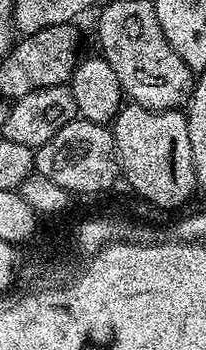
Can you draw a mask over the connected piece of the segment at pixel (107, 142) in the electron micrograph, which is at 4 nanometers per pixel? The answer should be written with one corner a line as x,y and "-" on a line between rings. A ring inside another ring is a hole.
75,117
74,121
64,124
48,144
37,147
34,156
34,169
37,173
48,176
52,184
60,184
60,188
69,190
71,195
102,194
114,186
114,181
119,181
120,167
118,165
118,152
114,149
114,136
109,125
101,122
89,122
86,118

